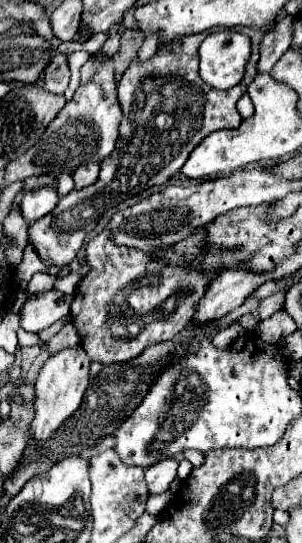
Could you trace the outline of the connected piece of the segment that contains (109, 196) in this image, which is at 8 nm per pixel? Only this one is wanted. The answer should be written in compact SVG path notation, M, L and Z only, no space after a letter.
M239 28L239 32L251 38L251 58L245 66L243 80L231 90L215 90L199 80L197 50L207 36L205 32L179 40L175 44L175 54L161 50L143 64L131 62L117 86L119 106L123 112L119 144L115 152L103 160L97 184L69 192L59 200L51 214L29 226L29 244L43 262L51 262L51 266L59 270L69 266L87 232L97 226L99 218L109 208L151 186L165 184L183 168L189 154L211 132L221 128L239 128L241 116L235 104L247 92L247 84L255 78L257 48L263 38L263 32L255 32L255 28Z

